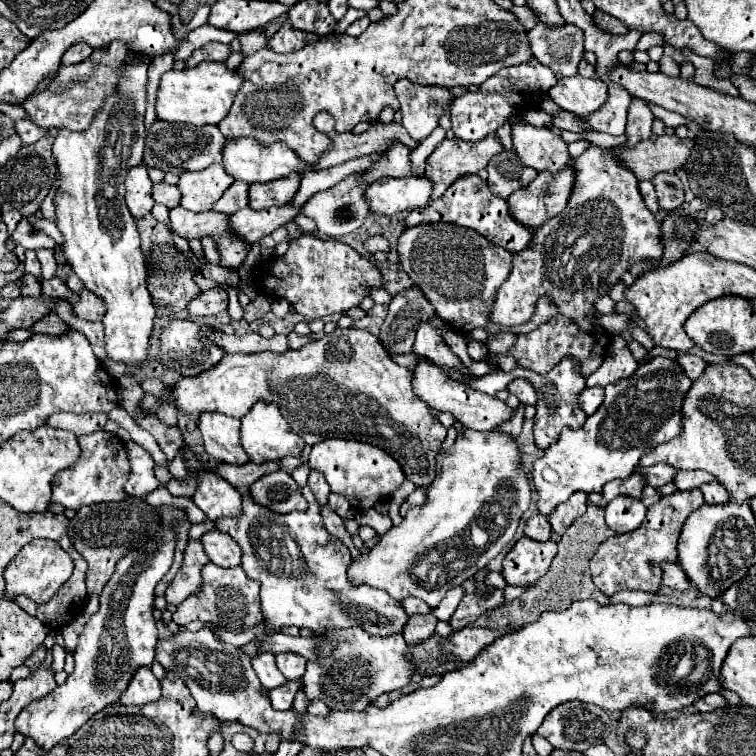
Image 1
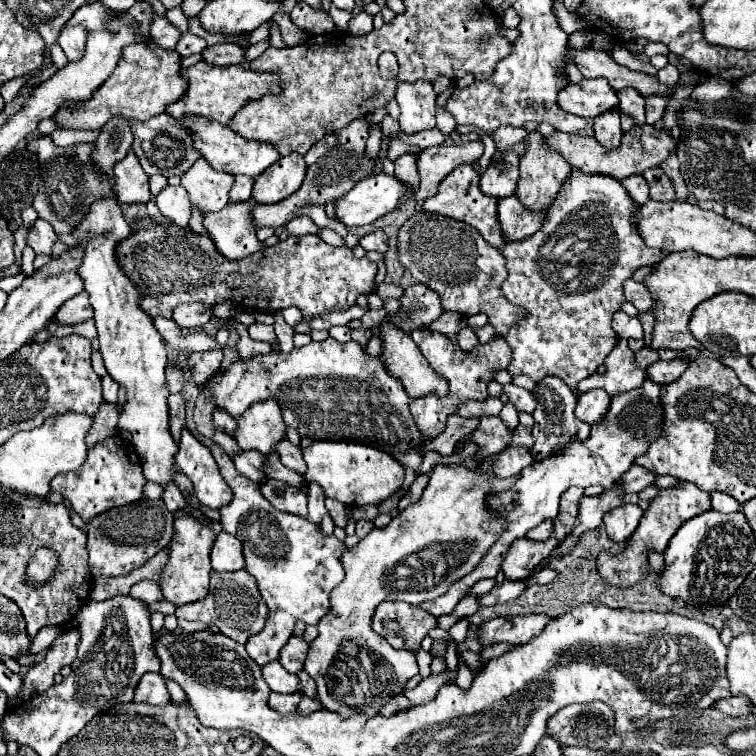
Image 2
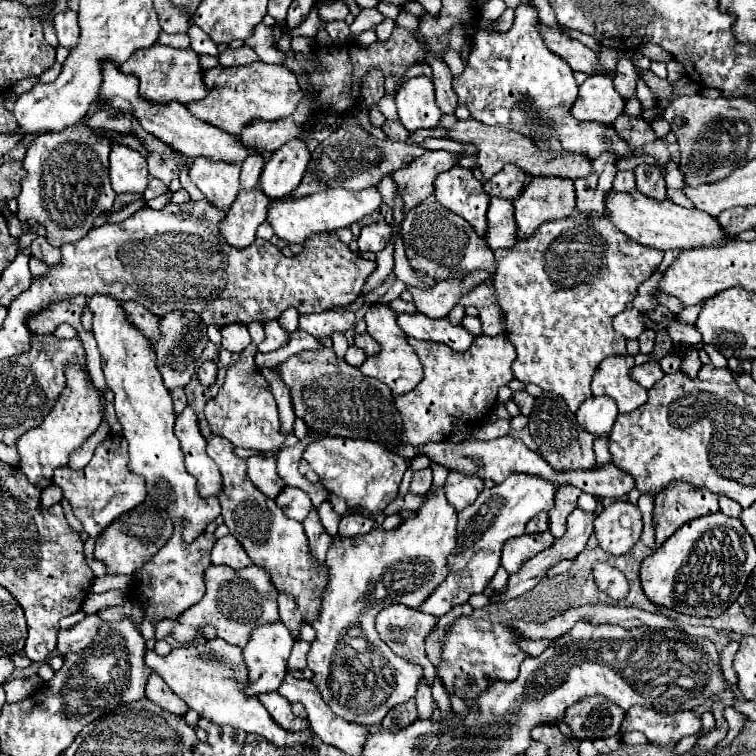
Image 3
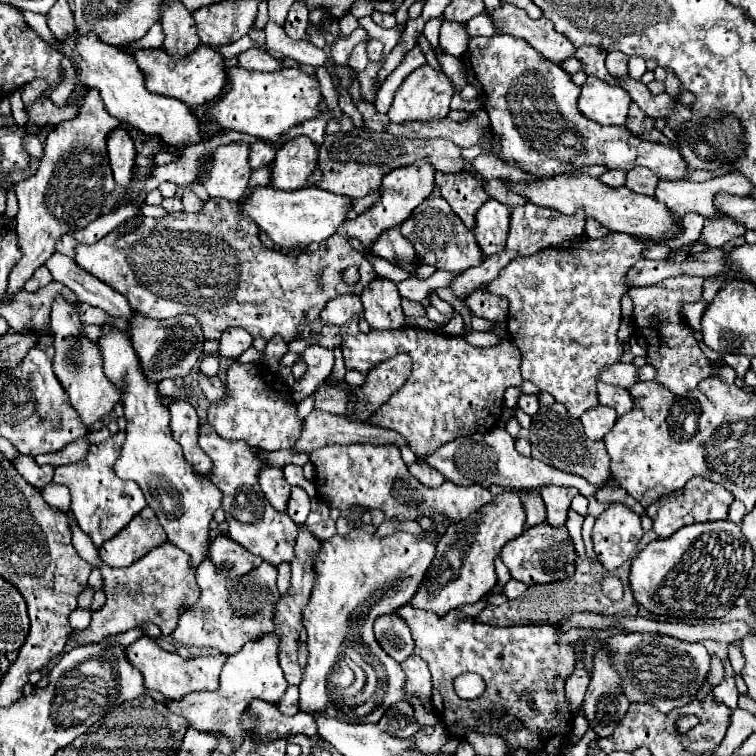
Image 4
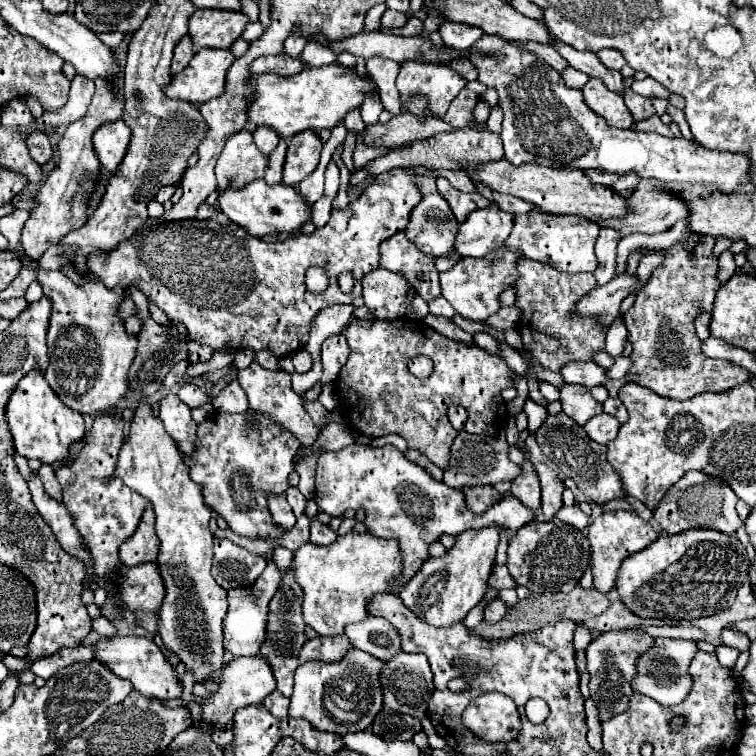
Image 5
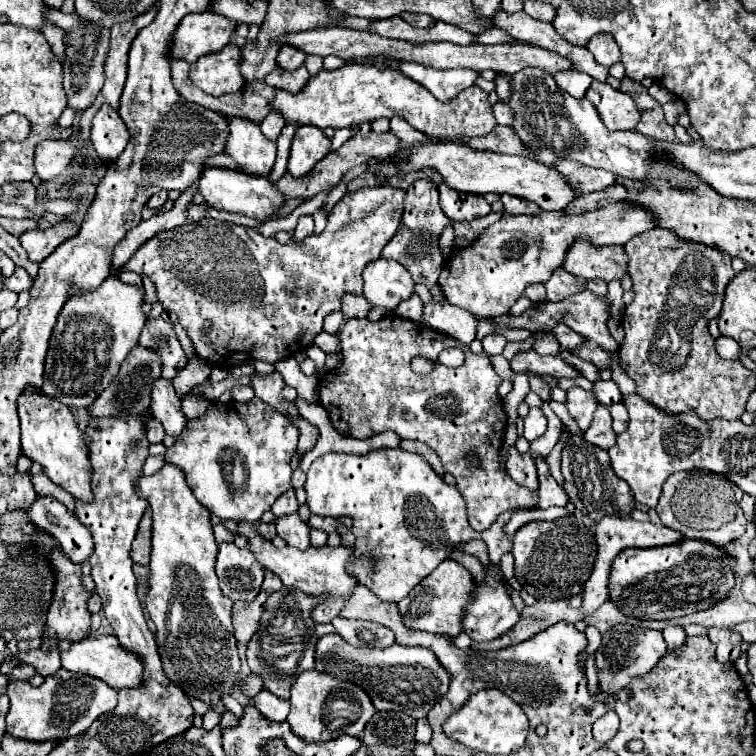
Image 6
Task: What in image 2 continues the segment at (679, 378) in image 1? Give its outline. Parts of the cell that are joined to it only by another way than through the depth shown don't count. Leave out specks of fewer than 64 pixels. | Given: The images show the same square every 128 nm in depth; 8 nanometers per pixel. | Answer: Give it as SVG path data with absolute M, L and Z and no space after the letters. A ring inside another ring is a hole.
M646 376L642 388L634 388L632 392L614 396L604 418L592 426L588 440L584 440L584 442L574 440L572 444L568 444L568 448L562 448L560 452L556 452L556 456L548 456L540 462L530 464L528 468L522 470L522 478L516 482L516 486L512 490L490 496L490 506L500 510L508 518L508 522L510 522L508 530L488 550L488 554L474 568L474 572L470 572L462 580L454 582L444 596L440 596L432 602L420 604L420 608L424 608L426 612L432 612L432 616L450 614L474 582L478 582L482 578L494 578L498 574L502 558L504 558L508 546L516 538L526 536L526 532L530 528L538 526L540 522L548 520L548 518L552 520L558 514L560 496L570 486L588 488L592 484L600 484L602 488L612 488L616 484L616 480L620 480L620 476L624 472L628 472L628 468L632 466L636 456L644 454L648 450L648 444L652 444L652 440L656 440L656 436L660 436L660 432L664 432L664 428L662 428L664 408L660 404L662 388L664 388L662 384L656 384L654 380L648 380L648 376Z

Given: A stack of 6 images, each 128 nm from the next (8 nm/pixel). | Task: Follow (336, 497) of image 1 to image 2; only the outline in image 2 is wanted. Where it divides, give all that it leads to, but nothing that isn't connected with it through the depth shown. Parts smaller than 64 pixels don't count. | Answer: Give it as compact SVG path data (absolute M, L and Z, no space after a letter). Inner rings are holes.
M326 498L326 508L328 508L334 524L340 526L340 528L346 528L346 524L348 524L348 508L344 504L332 500L332 498Z

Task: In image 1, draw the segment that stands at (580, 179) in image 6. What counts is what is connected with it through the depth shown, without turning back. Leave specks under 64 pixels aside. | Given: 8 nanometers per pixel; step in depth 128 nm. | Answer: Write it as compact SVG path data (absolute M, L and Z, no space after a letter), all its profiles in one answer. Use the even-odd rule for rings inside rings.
M640 182L640 192L642 192L642 196L644 196L644 202L646 202L648 210L654 212L654 214L658 214L658 212L660 212L660 206L658 206L658 200L656 200L656 190L654 190L654 186L652 186L650 182Z

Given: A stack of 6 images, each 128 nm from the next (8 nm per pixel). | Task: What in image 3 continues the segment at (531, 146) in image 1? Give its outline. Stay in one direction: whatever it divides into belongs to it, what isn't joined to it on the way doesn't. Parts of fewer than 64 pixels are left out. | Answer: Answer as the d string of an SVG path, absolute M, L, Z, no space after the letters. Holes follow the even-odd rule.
M528 176L524 192L520 192L520 196L514 200L514 208L516 208L514 216L518 224L518 238L528 238L540 224L572 214L572 210L576 208L574 182L570 178L560 176Z

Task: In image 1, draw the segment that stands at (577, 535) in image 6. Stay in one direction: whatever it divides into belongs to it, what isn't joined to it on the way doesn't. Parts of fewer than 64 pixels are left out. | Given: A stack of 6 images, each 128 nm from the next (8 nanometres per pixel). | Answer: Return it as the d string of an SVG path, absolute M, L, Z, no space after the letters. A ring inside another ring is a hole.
M520 538L514 548L506 554L502 562L502 576L510 586L532 586L550 568L556 556L556 542L536 542L530 538Z

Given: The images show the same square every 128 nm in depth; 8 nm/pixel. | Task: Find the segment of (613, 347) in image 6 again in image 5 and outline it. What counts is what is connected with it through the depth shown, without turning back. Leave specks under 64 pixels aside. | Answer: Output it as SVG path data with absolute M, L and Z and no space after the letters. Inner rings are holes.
M616 274L608 284L596 286L588 296L584 296L578 302L578 312L584 316L600 316L606 328L612 324L612 320L618 316L620 302L628 294L638 294L640 288L644 288L646 282L640 282L638 274Z

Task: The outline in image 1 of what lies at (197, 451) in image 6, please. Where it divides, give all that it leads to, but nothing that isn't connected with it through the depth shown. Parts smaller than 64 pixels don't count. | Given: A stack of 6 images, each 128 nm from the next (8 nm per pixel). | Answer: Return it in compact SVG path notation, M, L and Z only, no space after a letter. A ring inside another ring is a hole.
M240 486L242 492L242 516L226 520L220 518L216 522L220 532L230 534L238 546L242 548L242 568L248 572L252 580L258 580L260 586L260 598L262 598L262 612L264 620L268 622L268 632L278 632L284 626L298 626L308 628L314 634L324 634L330 630L344 630L360 626L364 632L372 636L390 636L394 632L402 632L408 614L402 610L400 602L392 600L384 590L372 588L368 584L352 584L348 580L348 566L352 564L350 550L332 534L326 532L320 516L320 506L314 498L309 486L301 488L303 496L309 502L306 512L290 512L290 514L276 514L260 504L252 504L252 498L248 496L248 488Z

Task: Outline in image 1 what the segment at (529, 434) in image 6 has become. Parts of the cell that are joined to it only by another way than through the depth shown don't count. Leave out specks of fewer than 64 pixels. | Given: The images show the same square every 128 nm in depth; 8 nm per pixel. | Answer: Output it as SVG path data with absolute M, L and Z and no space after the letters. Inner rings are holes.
M524 378L512 380L512 382L508 384L508 392L516 394L522 404L536 404L536 390L534 390L532 384L530 384L528 380L524 380Z

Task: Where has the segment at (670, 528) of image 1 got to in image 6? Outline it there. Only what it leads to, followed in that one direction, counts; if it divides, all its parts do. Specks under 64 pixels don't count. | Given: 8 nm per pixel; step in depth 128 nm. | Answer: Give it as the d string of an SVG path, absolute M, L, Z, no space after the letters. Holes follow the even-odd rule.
M706 470L678 472L664 484L656 512L664 526L680 532L684 538L700 538L724 546L740 538L746 530L746 518L738 504L742 494L744 492L724 476Z

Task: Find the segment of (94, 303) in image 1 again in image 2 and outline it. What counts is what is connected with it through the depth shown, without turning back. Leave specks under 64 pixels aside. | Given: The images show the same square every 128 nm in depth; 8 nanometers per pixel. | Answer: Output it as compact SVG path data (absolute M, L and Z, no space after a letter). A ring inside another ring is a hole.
M80 292L60 306L56 312L56 320L62 324L80 324L92 318L92 306L88 304L88 292Z

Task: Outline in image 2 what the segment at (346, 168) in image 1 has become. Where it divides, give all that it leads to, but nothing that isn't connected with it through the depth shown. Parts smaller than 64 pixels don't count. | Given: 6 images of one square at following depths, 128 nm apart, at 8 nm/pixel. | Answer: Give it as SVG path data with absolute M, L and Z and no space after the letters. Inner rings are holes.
M370 130L370 138L366 142L366 152L368 152L368 156L372 156L372 160L378 158L378 154L380 154L380 134L378 132Z

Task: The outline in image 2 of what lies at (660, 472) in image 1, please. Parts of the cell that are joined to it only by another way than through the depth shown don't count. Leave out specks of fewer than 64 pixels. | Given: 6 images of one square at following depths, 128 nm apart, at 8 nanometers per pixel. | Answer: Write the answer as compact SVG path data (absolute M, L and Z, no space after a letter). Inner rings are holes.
M632 464L630 472L626 472L620 480L620 484L624 486L624 492L642 492L644 488L648 488L652 482L656 480L656 476L652 476L652 472L648 472L646 468L640 468L638 464Z

